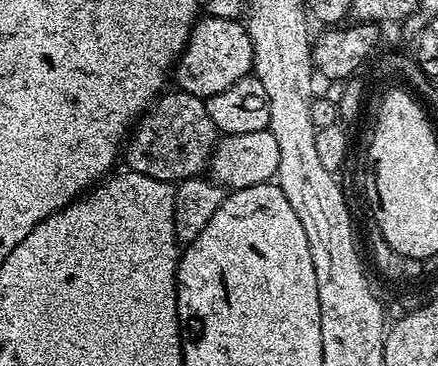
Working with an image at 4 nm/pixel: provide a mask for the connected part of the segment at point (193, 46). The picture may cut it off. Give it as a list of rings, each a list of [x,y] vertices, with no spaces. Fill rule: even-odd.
[[[204,16],[193,26],[183,52],[174,63],[175,85],[181,91],[206,100],[218,96],[218,92],[226,92],[230,84],[238,84],[238,80],[249,77],[253,73],[253,60],[254,48],[243,21]]]

